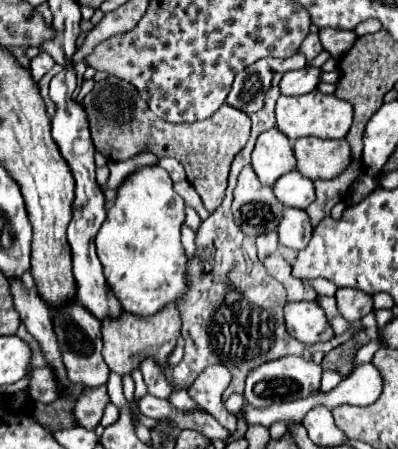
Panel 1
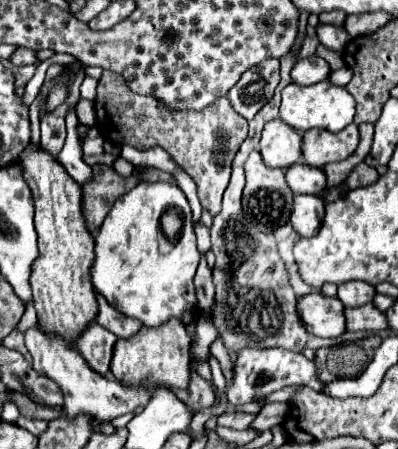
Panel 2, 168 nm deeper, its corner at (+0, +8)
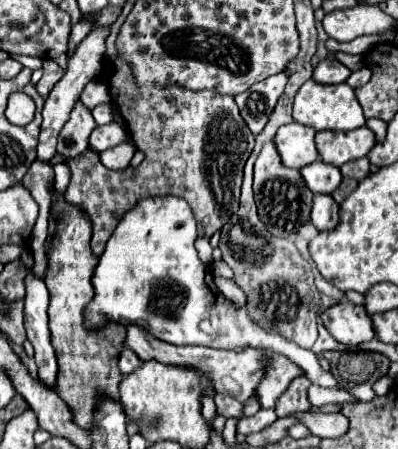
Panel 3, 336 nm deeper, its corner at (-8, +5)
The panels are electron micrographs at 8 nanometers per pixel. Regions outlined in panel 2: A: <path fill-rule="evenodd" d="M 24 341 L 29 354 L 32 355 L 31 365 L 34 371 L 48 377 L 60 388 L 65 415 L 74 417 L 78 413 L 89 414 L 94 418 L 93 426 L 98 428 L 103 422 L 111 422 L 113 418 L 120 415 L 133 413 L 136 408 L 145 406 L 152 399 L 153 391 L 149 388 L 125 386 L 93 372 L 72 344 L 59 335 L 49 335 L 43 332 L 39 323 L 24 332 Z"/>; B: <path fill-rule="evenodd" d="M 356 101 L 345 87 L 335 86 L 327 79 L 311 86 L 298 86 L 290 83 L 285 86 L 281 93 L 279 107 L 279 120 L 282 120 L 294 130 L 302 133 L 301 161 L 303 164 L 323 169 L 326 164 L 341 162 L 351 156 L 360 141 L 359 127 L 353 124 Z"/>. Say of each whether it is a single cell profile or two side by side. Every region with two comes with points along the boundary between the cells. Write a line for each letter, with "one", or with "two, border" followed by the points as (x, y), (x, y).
A: one
B: two, border (352, 123), (348, 123), (337, 132), (329, 131), (325, 128), (311, 127), (302, 133)

